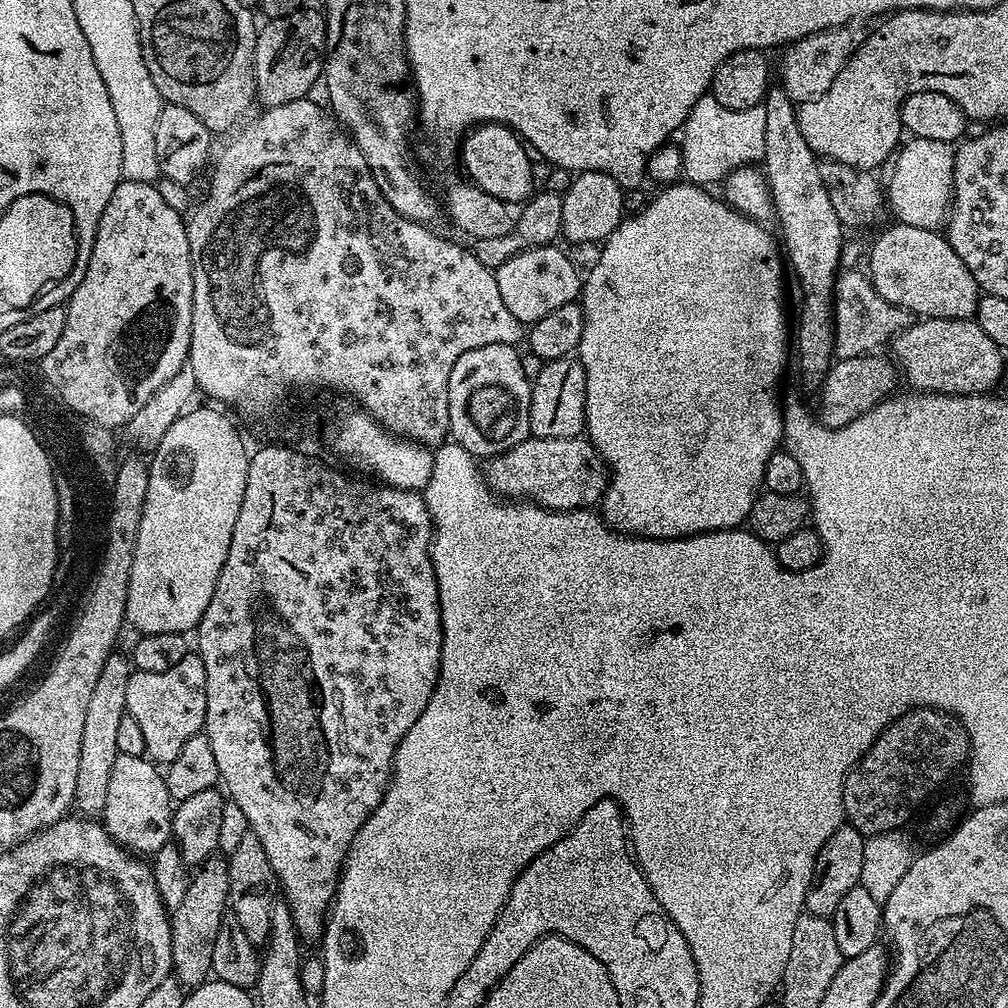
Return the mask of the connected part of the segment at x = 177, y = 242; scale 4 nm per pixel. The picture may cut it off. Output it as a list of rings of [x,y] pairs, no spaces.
[[[121,179],[120,185],[110,194],[110,202],[106,202],[106,210],[102,210],[102,218],[98,222],[98,230],[94,238],[94,246],[86,252],[89,257],[89,265],[83,275],[82,282],[77,288],[72,289],[72,296],[66,303],[66,327],[62,330],[62,338],[54,345],[54,350],[46,354],[46,358],[39,361],[38,368],[44,371],[44,379],[47,385],[55,385],[64,393],[64,399],[68,400],[72,407],[79,408],[81,412],[88,412],[94,416],[100,426],[109,430],[123,429],[170,382],[178,370],[182,370],[188,363],[188,351],[190,350],[190,330],[192,329],[192,315],[194,314],[194,274],[192,273],[192,255],[190,254],[190,242],[185,217],[180,217],[180,212],[159,192],[156,184],[136,182],[134,180]]]

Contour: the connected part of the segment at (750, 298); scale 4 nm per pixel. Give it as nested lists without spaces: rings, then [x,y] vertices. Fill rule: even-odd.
[[[673,182],[673,183],[669,183],[669,184],[668,184],[668,185],[667,185],[667,186],[664,186],[664,187],[661,187],[661,188],[660,188],[660,189],[659,189],[659,190],[661,190],[661,192],[660,192],[660,193],[658,193],[658,194],[657,194],[657,196],[656,196],[656,197],[654,197],[654,198],[653,198],[653,200],[652,200],[652,201],[650,201],[650,202],[649,202],[649,204],[648,204],[648,205],[646,205],[646,206],[645,206],[645,208],[644,208],[644,209],[642,209],[642,210],[641,210],[641,212],[636,212],[636,213],[634,213],[634,214],[633,214],[633,216],[632,216],[632,213],[631,213],[631,214],[628,214],[628,215],[625,215],[625,217],[624,217],[624,221],[623,221],[623,222],[622,222],[622,223],[620,223],[620,224],[619,224],[619,225],[618,225],[618,227],[617,227],[617,228],[615,228],[615,229],[614,229],[614,231],[613,231],[613,232],[611,232],[611,234],[609,234],[609,236],[607,236],[607,238],[605,238],[605,239],[604,239],[604,240],[603,240],[603,242],[602,242],[602,247],[601,247],[601,248],[600,248],[600,249],[599,249],[599,251],[600,251],[600,250],[601,250],[601,252],[600,252],[600,261],[598,261],[598,262],[597,262],[597,264],[596,264],[596,265],[594,265],[594,266],[593,266],[593,268],[592,268],[592,269],[590,269],[590,270],[589,270],[589,272],[586,272],[586,275],[585,275],[585,276],[584,276],[584,277],[583,277],[583,280],[582,280],[582,291],[581,291],[581,293],[580,293],[580,295],[579,295],[579,297],[578,297],[578,303],[579,303],[579,305],[580,305],[580,307],[581,307],[581,308],[583,308],[583,309],[584,309],[584,325],[583,325],[583,326],[582,326],[582,334],[581,334],[581,335],[580,335],[580,346],[579,346],[579,349],[578,349],[578,359],[579,359],[579,362],[580,362],[580,365],[582,365],[582,366],[583,366],[583,367],[584,367],[584,373],[585,373],[585,374],[586,374],[586,414],[585,414],[585,415],[584,415],[584,417],[582,417],[582,419],[583,419],[583,421],[584,421],[584,427],[585,427],[585,429],[586,429],[586,439],[587,439],[587,440],[589,440],[589,442],[591,442],[591,444],[592,444],[592,445],[593,445],[593,446],[595,446],[595,448],[596,448],[596,453],[598,453],[598,455],[599,455],[599,456],[600,456],[600,457],[602,457],[602,459],[603,459],[603,460],[604,460],[604,462],[605,462],[605,465],[606,465],[606,468],[607,468],[607,471],[608,471],[608,472],[609,472],[609,473],[610,473],[610,483],[609,483],[609,485],[608,485],[608,487],[607,487],[607,489],[606,489],[606,491],[605,491],[605,494],[604,494],[604,499],[603,499],[603,501],[602,501],[602,515],[603,515],[603,517],[604,517],[604,522],[605,522],[605,524],[607,524],[607,525],[608,525],[608,527],[609,527],[609,528],[611,528],[611,529],[612,529],[612,531],[613,531],[613,532],[622,532],[622,533],[625,533],[625,534],[627,534],[627,535],[629,535],[629,536],[645,536],[645,537],[646,537],[646,538],[650,538],[650,539],[651,539],[651,540],[677,540],[677,539],[678,539],[678,538],[682,538],[682,537],[683,537],[683,536],[693,536],[693,535],[694,535],[694,534],[698,534],[698,533],[699,533],[699,532],[717,532],[717,531],[718,531],[718,530],[722,530],[722,529],[723,529],[723,528],[740,528],[740,527],[741,527],[741,525],[743,525],[743,524],[744,524],[744,523],[745,523],[745,521],[747,521],[747,518],[748,518],[748,515],[749,515],[749,514],[750,514],[750,510],[751,510],[751,509],[752,509],[752,507],[753,507],[753,506],[754,506],[754,502],[755,502],[755,501],[756,501],[756,498],[757,498],[757,496],[759,496],[759,495],[760,495],[760,493],[761,493],[761,491],[762,491],[762,489],[763,489],[763,488],[764,488],[764,470],[765,470],[765,468],[766,468],[766,462],[768,462],[768,461],[769,461],[769,460],[770,460],[770,458],[771,458],[771,457],[772,457],[772,456],[773,456],[773,455],[774,455],[774,453],[776,453],[776,452],[777,452],[777,450],[778,450],[778,449],[779,449],[779,448],[780,448],[780,447],[781,447],[781,444],[782,444],[782,441],[783,441],[783,438],[784,438],[784,414],[783,414],[783,411],[782,411],[782,400],[781,400],[781,397],[779,397],[779,398],[778,398],[778,397],[776,397],[776,391],[778,391],[778,390],[779,390],[779,388],[780,388],[780,375],[782,375],[782,374],[783,374],[783,372],[784,372],[784,363],[786,363],[786,362],[787,362],[787,360],[788,360],[788,356],[789,356],[789,360],[790,360],[790,328],[787,328],[787,326],[786,326],[786,325],[784,325],[784,268],[785,268],[785,272],[786,272],[786,264],[785,264],[785,261],[784,261],[784,260],[783,260],[783,259],[782,259],[782,248],[781,248],[781,245],[780,245],[780,244],[779,244],[779,243],[778,243],[778,240],[777,240],[777,237],[776,237],[776,240],[775,240],[775,238],[774,238],[774,237],[772,237],[772,236],[771,236],[771,234],[770,234],[770,233],[768,233],[768,232],[767,232],[767,230],[766,230],[766,229],[764,229],[764,227],[765,227],[765,225],[764,225],[764,224],[763,224],[763,223],[761,223],[761,221],[759,221],[759,220],[752,220],[752,219],[750,219],[750,217],[748,217],[748,216],[743,216],[743,215],[742,215],[742,214],[741,214],[741,212],[738,212],[738,211],[736,211],[736,209],[734,209],[734,208],[731,208],[731,206],[729,206],[729,204],[728,204],[728,203],[727,203],[727,202],[725,202],[725,201],[724,201],[724,200],[723,200],[723,199],[721,199],[721,197],[720,197],[720,196],[719,196],[719,195],[716,195],[716,196],[717,196],[717,197],[716,197],[716,196],[711,196],[711,194],[710,194],[710,193],[708,193],[708,192],[711,192],[711,191],[709,191],[709,189],[708,189],[708,188],[707,188],[707,187],[704,187],[704,186],[701,186],[701,185],[698,185],[698,184],[689,184],[689,183],[687,183],[687,182]]]

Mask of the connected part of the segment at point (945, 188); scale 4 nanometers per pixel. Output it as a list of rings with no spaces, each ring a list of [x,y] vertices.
[[[913,136],[905,139],[899,145],[891,165],[892,177],[886,180],[886,204],[896,215],[895,219],[906,226],[919,228],[939,229],[947,221],[952,203],[952,183],[954,182],[954,158],[956,157],[953,145],[946,142],[934,142],[930,138]]]

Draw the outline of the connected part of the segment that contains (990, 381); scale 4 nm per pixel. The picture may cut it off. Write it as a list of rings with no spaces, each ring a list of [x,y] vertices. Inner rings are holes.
[[[942,318],[917,319],[911,323],[894,341],[895,363],[899,371],[912,383],[917,392],[941,392],[947,396],[979,396],[993,391],[1004,372],[1005,353],[978,326],[975,318],[970,320],[943,320]]]

